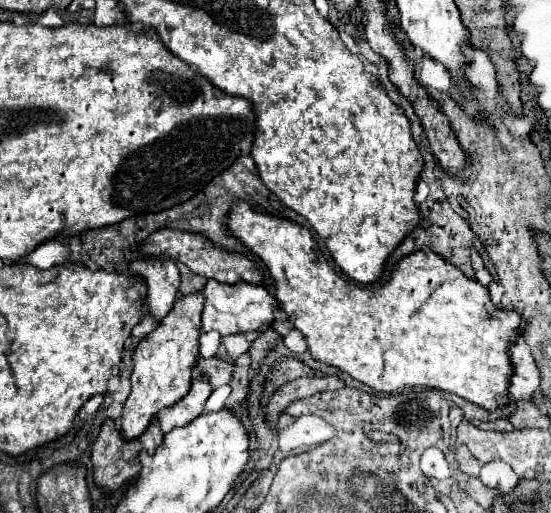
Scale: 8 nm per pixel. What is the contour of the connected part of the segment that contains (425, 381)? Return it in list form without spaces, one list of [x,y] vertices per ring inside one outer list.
[[[235,202],[233,204],[233,210],[231,210],[231,216],[227,220],[229,224],[229,230],[233,232],[233,236],[237,236],[249,250],[253,250],[253,254],[257,254],[265,266],[269,268],[269,274],[273,278],[273,284],[275,284],[275,292],[277,292],[277,300],[281,304],[281,310],[285,310],[289,314],[289,322],[293,324],[293,328],[297,328],[299,332],[303,332],[303,336],[307,338],[307,344],[309,344],[309,352],[315,360],[321,360],[325,364],[331,364],[347,374],[351,374],[355,380],[367,384],[369,388],[377,390],[377,392],[395,392],[399,388],[405,388],[405,386],[431,386],[431,388],[439,388],[439,390],[445,390],[445,392],[451,392],[451,394],[457,394],[485,410],[497,410],[497,408],[503,408],[511,402],[511,396],[509,396],[509,384],[511,384],[511,376],[513,376],[513,364],[511,364],[511,358],[509,358],[509,346],[515,342],[515,338],[521,334],[521,316],[519,312],[515,310],[505,310],[505,308],[499,308],[491,302],[491,296],[489,296],[489,290],[487,286],[479,284],[477,280],[473,278],[467,278],[457,266],[445,262],[439,254],[435,252],[415,252],[411,256],[405,256],[393,270],[393,280],[391,282],[385,282],[385,284],[377,284],[377,290],[373,290],[373,286],[353,286],[351,280],[347,280],[345,276],[339,276],[329,264],[327,264],[327,258],[325,256],[319,256],[319,244],[317,240],[311,236],[311,232],[287,218],[281,218],[281,216],[271,216],[271,214],[261,214],[257,210],[253,210],[247,202]]]

